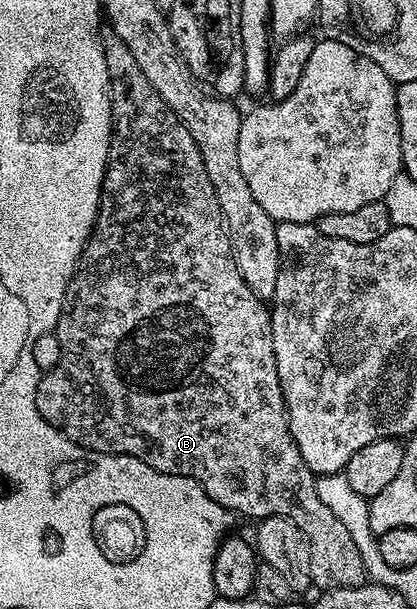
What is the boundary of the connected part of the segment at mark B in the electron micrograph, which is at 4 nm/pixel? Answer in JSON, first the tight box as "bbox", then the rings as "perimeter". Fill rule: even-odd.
{"bbox":[36,30,367,589],"perimeter":[[[112,30],[103,31],[101,37],[104,62],[108,66],[110,79],[110,157],[106,163],[98,217],[94,219],[94,228],[82,248],[78,268],[66,288],[62,313],[58,319],[56,335],[60,342],[60,362],[56,362],[56,366],[39,379],[36,406],[49,424],[61,428],[68,439],[75,440],[91,452],[140,458],[140,462],[152,466],[157,472],[192,478],[221,508],[229,508],[231,513],[237,515],[239,512],[242,516],[251,516],[251,521],[279,516],[296,522],[296,526],[300,526],[300,530],[306,535],[310,547],[310,583],[315,589],[355,588],[367,583],[364,558],[360,558],[356,542],[352,542],[344,522],[340,522],[340,518],[336,518],[336,514],[332,514],[332,510],[328,510],[328,506],[320,502],[320,494],[316,494],[316,474],[308,466],[308,462],[300,458],[300,450],[290,433],[286,403],[276,370],[276,354],[272,350],[270,310],[267,301],[252,294],[248,282],[244,282],[244,278],[240,276],[234,252],[230,248],[230,238],[222,222],[222,211],[216,202],[216,190],[212,190],[208,170],[204,170],[200,146],[196,146],[196,138],[192,138],[188,126],[184,126],[184,122],[170,109],[170,105],[164,102],[164,98],[160,98],[156,86],[152,86],[152,82],[144,78],[144,70],[140,70],[136,58],[132,58],[132,50],[128,50],[123,40]]]}

